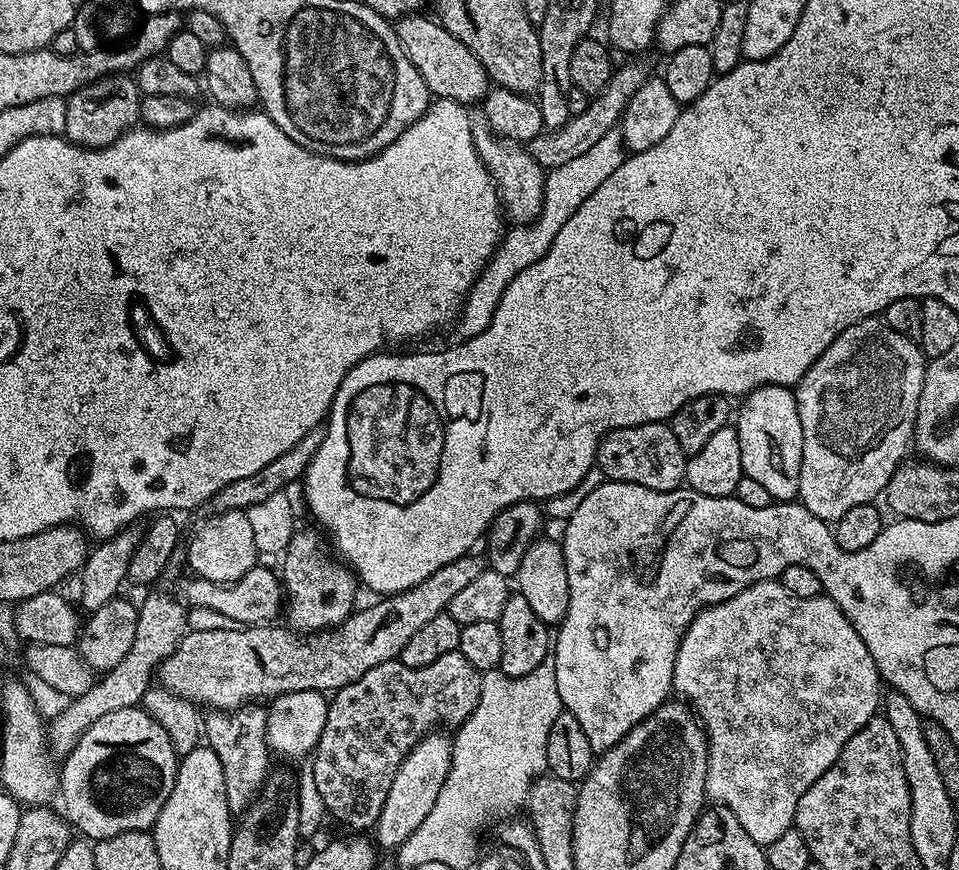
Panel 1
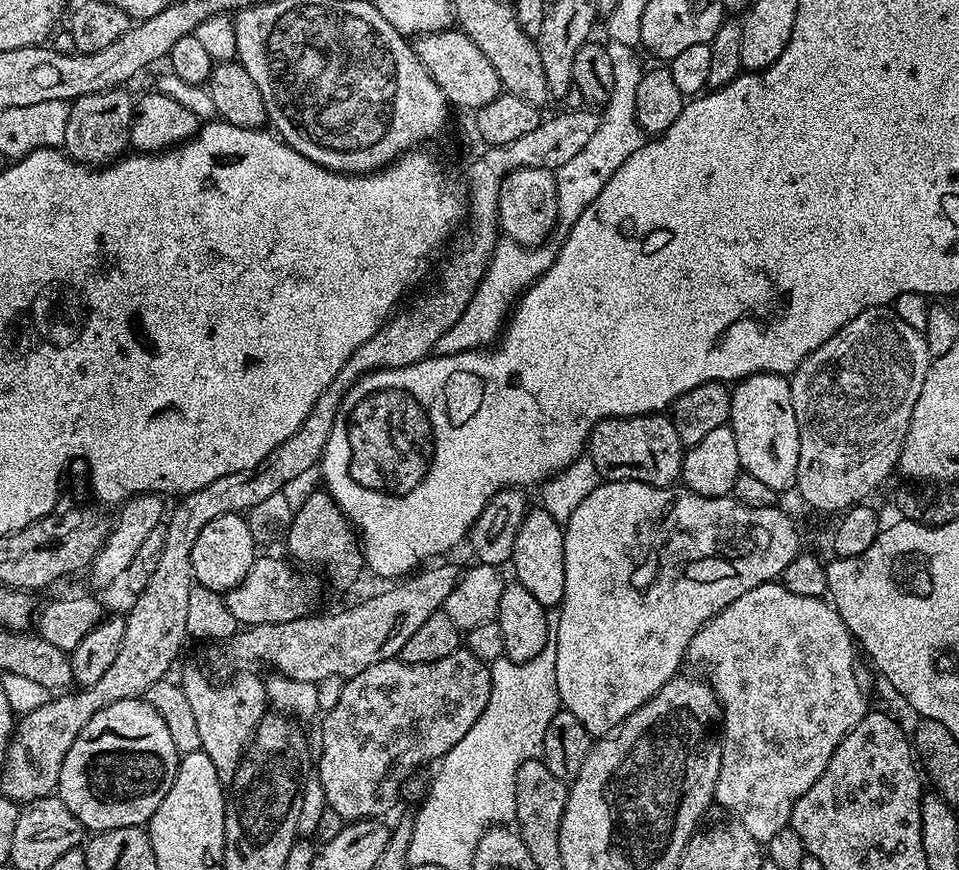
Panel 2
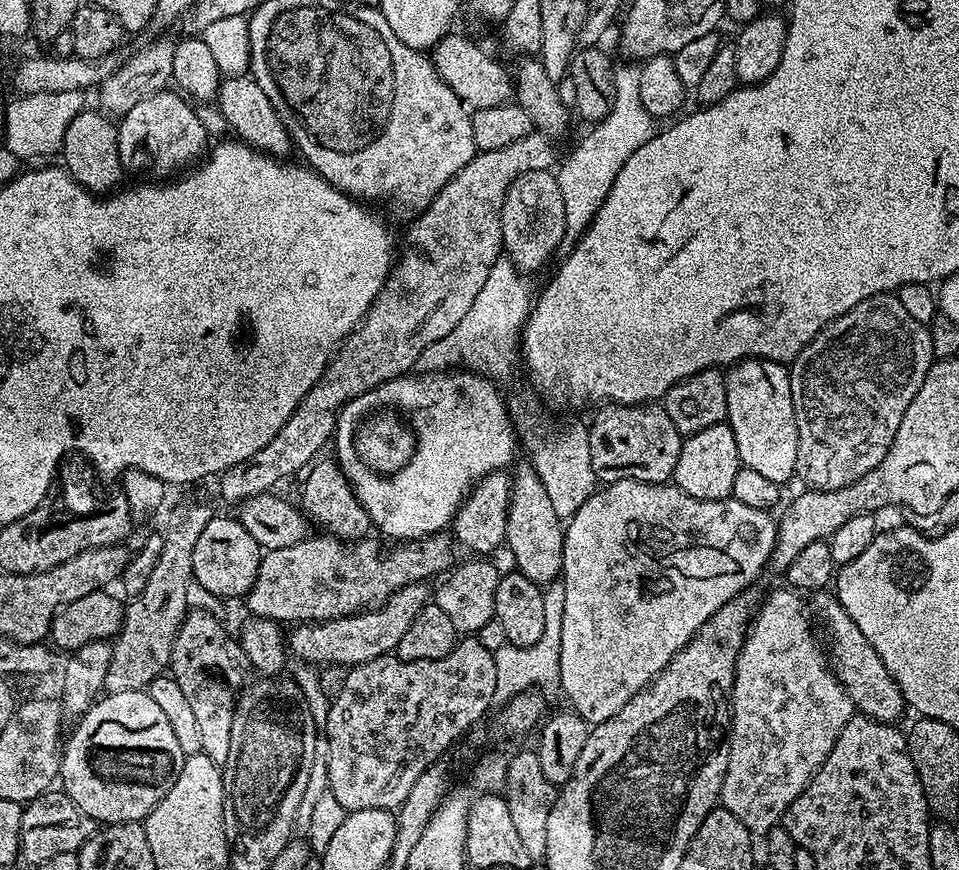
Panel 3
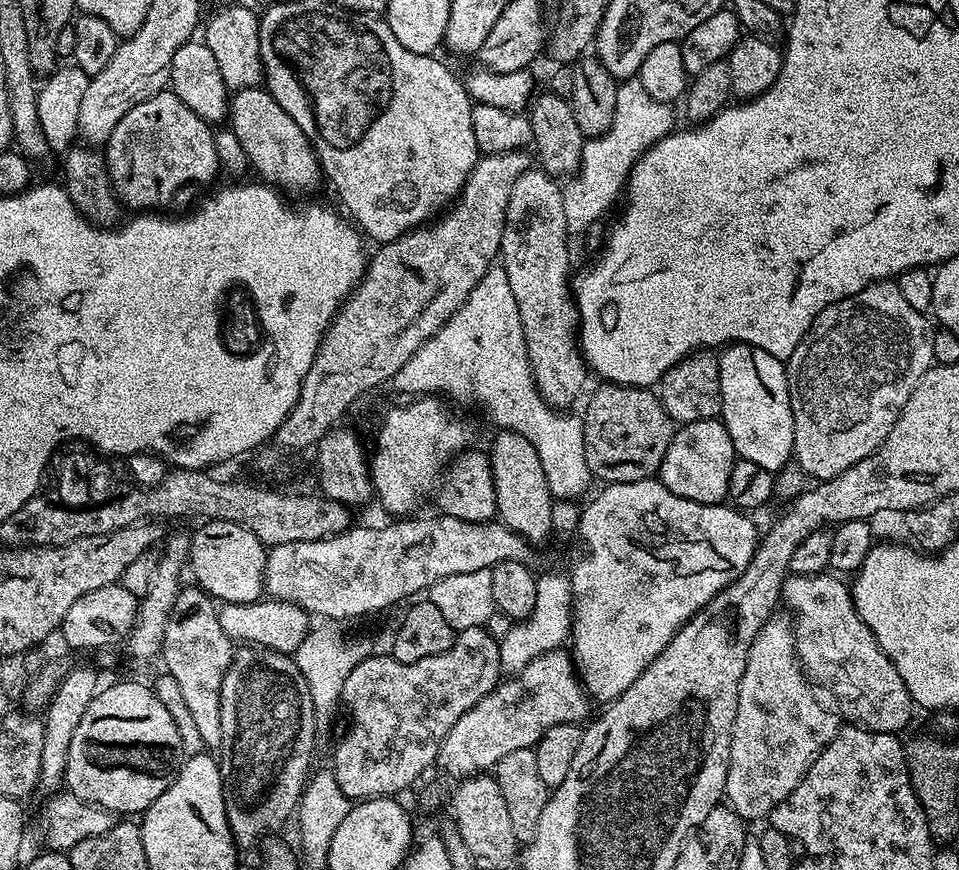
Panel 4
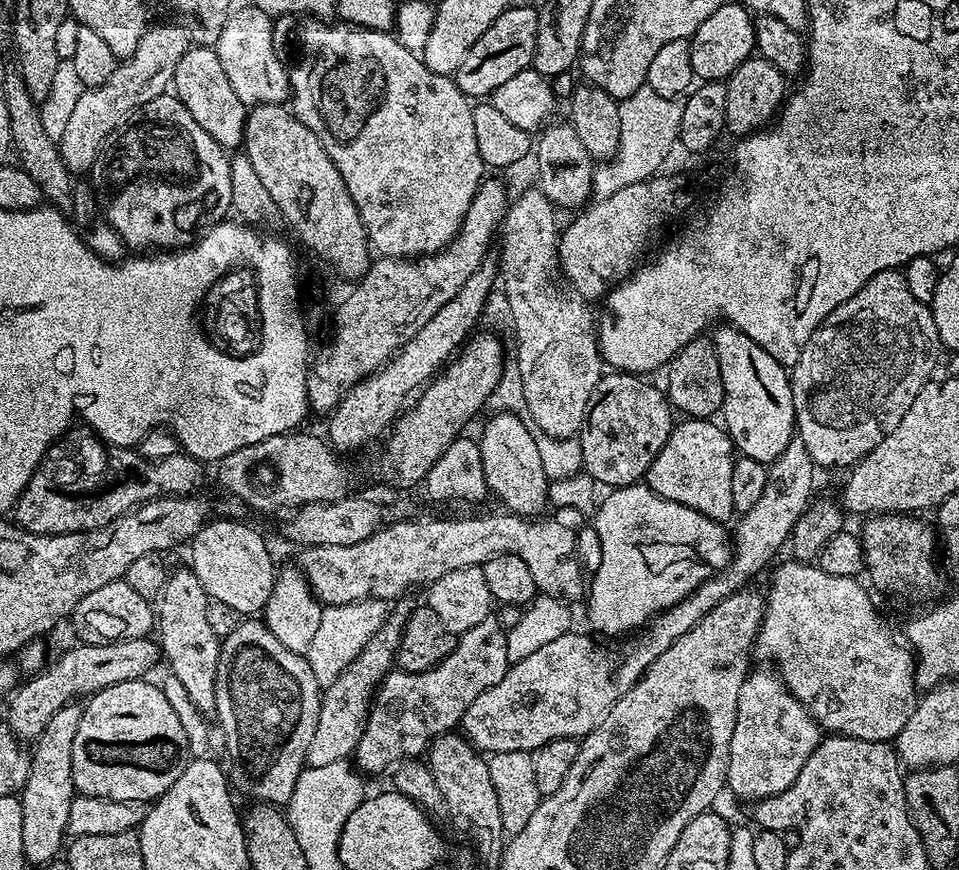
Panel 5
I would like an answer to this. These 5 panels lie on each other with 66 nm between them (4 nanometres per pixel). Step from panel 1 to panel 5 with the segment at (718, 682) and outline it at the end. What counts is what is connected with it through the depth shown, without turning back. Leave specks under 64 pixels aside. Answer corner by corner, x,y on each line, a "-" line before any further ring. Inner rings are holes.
749,671
742,690
738,690
738,718
730,738
726,788
747,802
782,794
798,778
806,758
814,754
822,739
822,729
808,709
769,672

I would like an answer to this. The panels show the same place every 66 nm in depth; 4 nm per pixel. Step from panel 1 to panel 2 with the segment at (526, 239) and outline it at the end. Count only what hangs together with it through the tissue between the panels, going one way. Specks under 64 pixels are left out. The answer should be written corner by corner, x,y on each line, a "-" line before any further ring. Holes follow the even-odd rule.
608,40
606,47
610,54
610,62
614,62
614,90
610,94
608,103
603,105
598,130
594,130
594,138
590,138
590,142
586,142
584,150
580,151
575,158
570,158
570,162
566,162
566,166
555,169
556,189
558,190
556,222
559,231
564,234
572,229
574,222
578,222
582,210
586,210
586,206
590,206
590,202
594,202
594,198
598,198
598,194
602,194
602,186
606,186
606,182
610,182
614,170
618,170
618,166
622,166
622,162
626,162
626,158
630,158
630,154
634,154
634,150
638,150
646,143
646,134
641,130
636,117
636,91
638,82
644,77
646,64
640,61
641,53
636,48
622,46
622,42
-
556,234
549,236
541,244
531,246
519,244
517,240
497,239
486,270
482,274
482,282
478,282
478,286
472,292
470,306
466,306
462,318
458,318
458,322
454,322
454,326
448,328
446,334
442,334
442,338
438,338
434,349
435,355
449,356
459,352
480,350
491,345
501,335
514,305
524,295
524,291
535,280
540,279
554,262
560,249
560,241
561,237

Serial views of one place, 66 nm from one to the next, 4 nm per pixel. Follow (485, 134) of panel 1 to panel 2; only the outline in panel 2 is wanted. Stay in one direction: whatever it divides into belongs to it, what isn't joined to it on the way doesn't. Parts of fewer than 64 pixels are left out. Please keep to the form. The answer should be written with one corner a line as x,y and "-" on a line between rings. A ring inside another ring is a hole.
515,168
502,182
498,210
498,228
507,239
529,246
541,244
553,235
557,227
558,190
555,171
550,168

